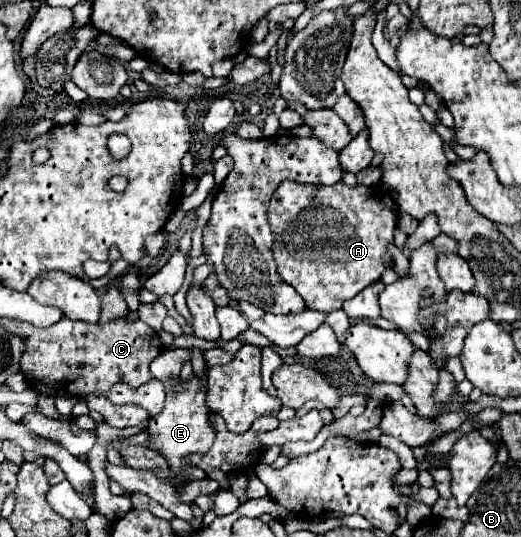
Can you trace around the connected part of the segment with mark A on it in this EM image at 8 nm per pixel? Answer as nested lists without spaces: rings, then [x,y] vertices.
[[[283,182],[269,202],[267,218],[273,232],[273,258],[279,276],[297,290],[307,308],[333,312],[339,310],[345,300],[353,298],[381,278],[385,270],[381,254],[385,254],[387,244],[393,242],[393,232],[397,228],[397,206],[391,194],[363,184],[351,188],[343,182],[337,182],[335,186],[299,186],[295,182]]]

